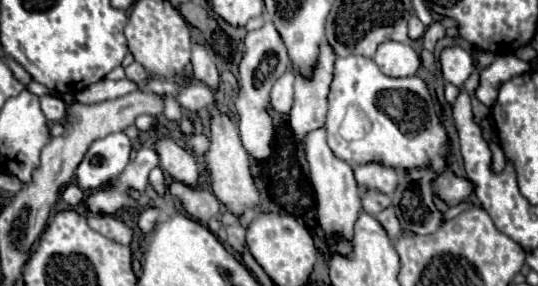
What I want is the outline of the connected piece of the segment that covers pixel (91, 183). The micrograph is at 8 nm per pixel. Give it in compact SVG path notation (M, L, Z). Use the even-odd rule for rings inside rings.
M123 132L95 140L85 152L81 164L77 166L77 184L83 190L95 190L103 184L109 184L129 164L129 154L131 140Z

